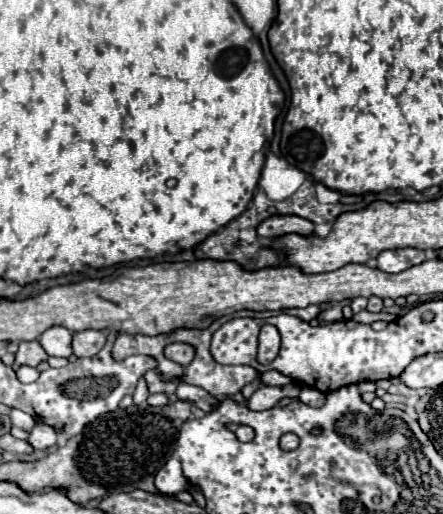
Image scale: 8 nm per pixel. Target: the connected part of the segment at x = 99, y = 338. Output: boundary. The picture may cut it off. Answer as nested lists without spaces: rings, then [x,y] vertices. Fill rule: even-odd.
[[[78,331],[72,335],[72,351],[76,357],[92,357],[96,355],[106,343],[106,337],[102,331]]]

